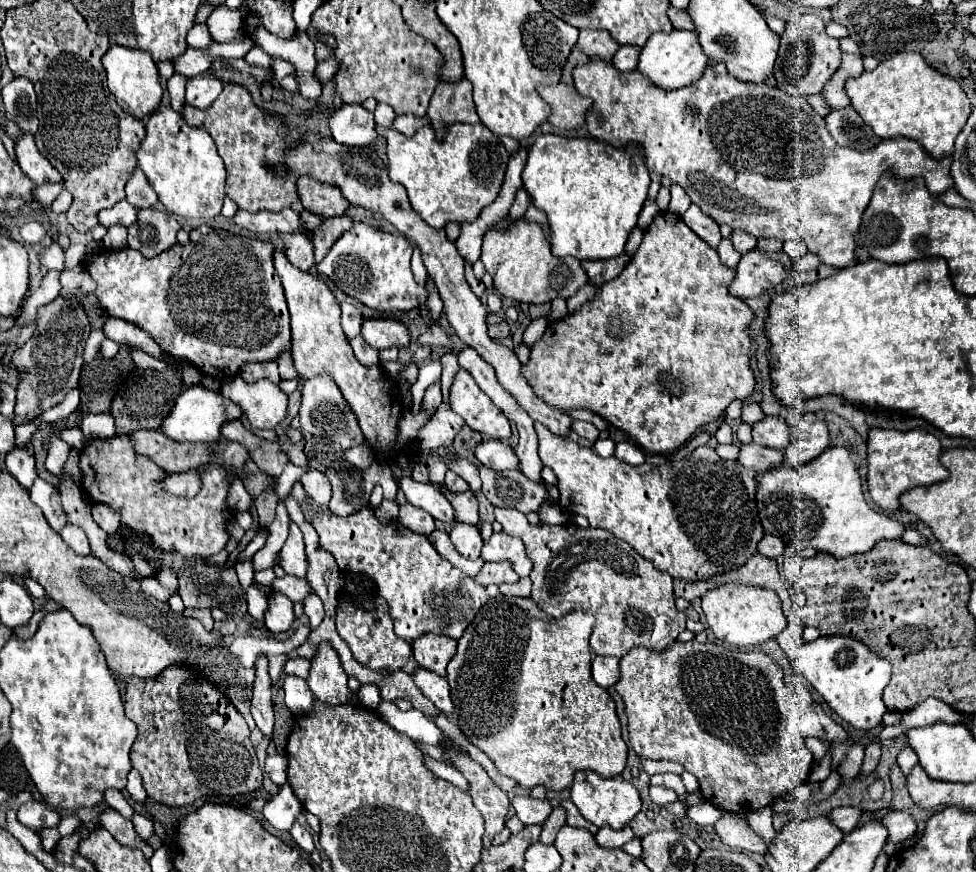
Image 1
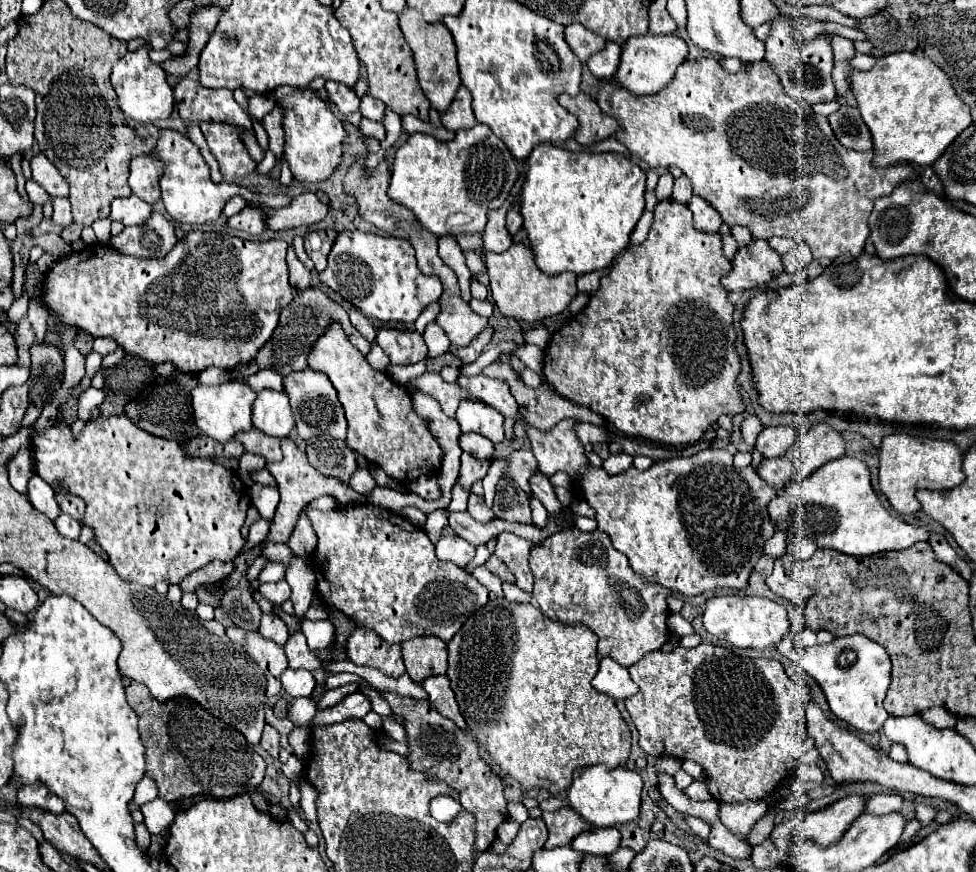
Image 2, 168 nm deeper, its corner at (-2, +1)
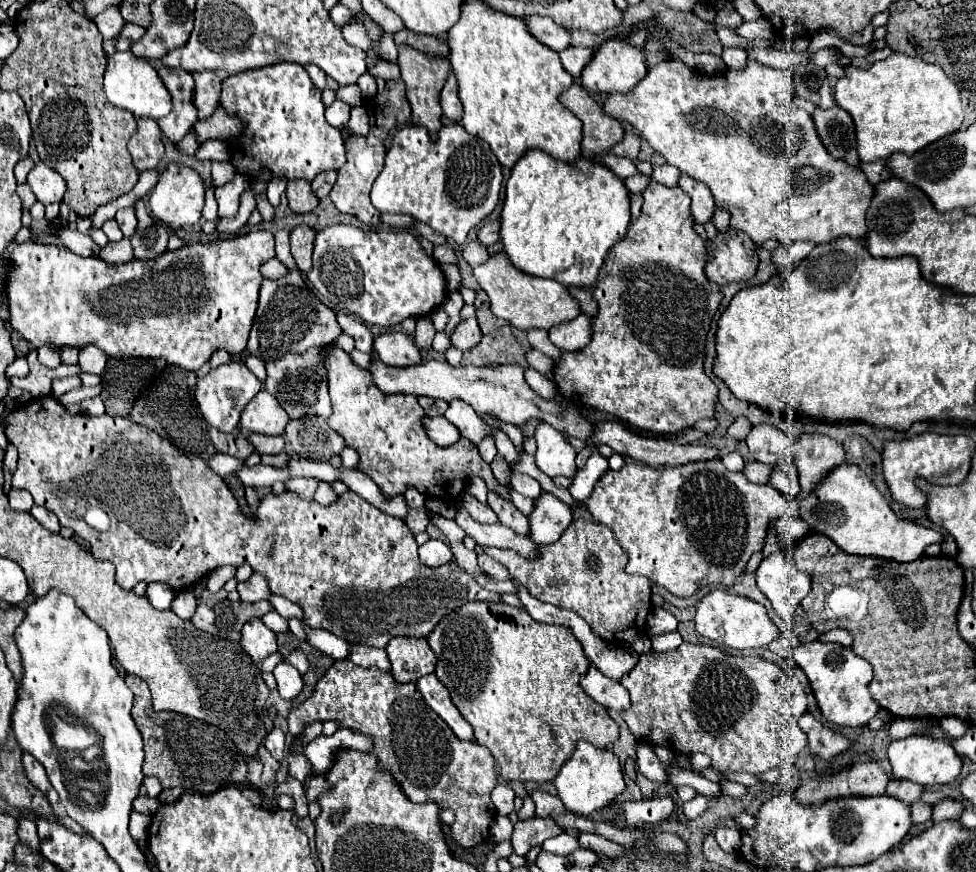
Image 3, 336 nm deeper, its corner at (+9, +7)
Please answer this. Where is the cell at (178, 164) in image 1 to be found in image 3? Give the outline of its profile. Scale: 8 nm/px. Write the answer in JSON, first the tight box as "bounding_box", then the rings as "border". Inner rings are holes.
{"bounding_box":[149,165,205,229],"border":[[[169,165],[167,171],[159,175],[159,183],[155,185],[149,197],[149,207],[153,217],[163,225],[167,225],[169,229],[193,227],[201,219],[203,205],[205,205],[205,189],[201,177],[193,169],[177,165]]]}

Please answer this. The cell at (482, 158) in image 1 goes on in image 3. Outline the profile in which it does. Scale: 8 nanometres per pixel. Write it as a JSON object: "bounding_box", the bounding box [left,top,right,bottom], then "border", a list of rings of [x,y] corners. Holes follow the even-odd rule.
{"bounding_box":[371,125,503,245],"border":[[[407,125],[399,129],[391,141],[391,147],[385,155],[385,167],[373,183],[371,189],[371,203],[377,211],[385,213],[407,213],[423,223],[427,223],[433,231],[445,235],[447,239],[461,245],[467,233],[477,227],[497,205],[499,191],[501,191],[503,175],[497,157],[491,153],[489,145],[477,141],[469,135],[463,125],[443,127],[439,139],[433,143],[421,125]]]}

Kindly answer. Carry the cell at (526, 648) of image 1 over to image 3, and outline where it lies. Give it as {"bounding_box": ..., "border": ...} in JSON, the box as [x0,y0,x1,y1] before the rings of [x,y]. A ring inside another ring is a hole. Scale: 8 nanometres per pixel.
{"bounding_box":[427,601,619,781],"border":[[[469,601],[445,615],[435,631],[427,635],[427,641],[437,657],[435,675],[449,689],[461,715],[473,725],[477,743],[487,747],[501,765],[499,773],[505,781],[553,781],[577,741],[583,739],[605,749],[619,737],[617,723],[609,717],[605,707],[593,703],[593,699],[581,691],[579,681],[589,669],[589,659],[567,627],[537,623],[525,609],[505,603]]]}

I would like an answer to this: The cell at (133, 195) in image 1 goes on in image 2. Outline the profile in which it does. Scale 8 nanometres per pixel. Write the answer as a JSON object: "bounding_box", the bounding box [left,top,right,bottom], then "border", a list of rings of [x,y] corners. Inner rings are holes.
{"bounding_box":[130,155,162,205],"border":[[[142,155],[132,159],[130,163],[130,189],[142,201],[154,205],[160,199],[158,179],[162,173],[162,163],[156,161],[152,155]]]}

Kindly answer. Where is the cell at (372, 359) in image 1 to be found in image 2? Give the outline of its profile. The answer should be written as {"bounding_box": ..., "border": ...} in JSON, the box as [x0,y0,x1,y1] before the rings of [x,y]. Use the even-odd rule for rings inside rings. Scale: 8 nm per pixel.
{"bounding_box":[256,287,372,375],"border":[[[308,287],[300,293],[294,295],[294,301],[290,303],[288,309],[282,309],[280,313],[280,323],[272,335],[272,339],[260,349],[260,353],[256,355],[256,365],[258,369],[272,369],[280,375],[288,375],[288,373],[294,373],[294,371],[300,371],[306,365],[306,357],[308,357],[308,351],[312,347],[312,343],[322,335],[324,327],[326,327],[326,319],[340,319],[342,327],[344,327],[344,333],[348,335],[350,343],[362,353],[362,355],[368,355],[370,353],[370,347],[372,343],[366,341],[350,323],[348,319],[348,313],[338,305],[334,303],[330,297],[326,297],[320,289],[316,287]]]}

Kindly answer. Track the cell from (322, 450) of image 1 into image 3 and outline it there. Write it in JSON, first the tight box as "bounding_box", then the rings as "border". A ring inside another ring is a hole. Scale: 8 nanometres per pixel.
{"bounding_box":[285,415,345,461],"border":[[[317,415],[291,419],[285,427],[285,437],[301,459],[329,461],[331,455],[341,453],[345,447],[345,439],[341,439],[341,435],[337,435],[327,421]]]}

